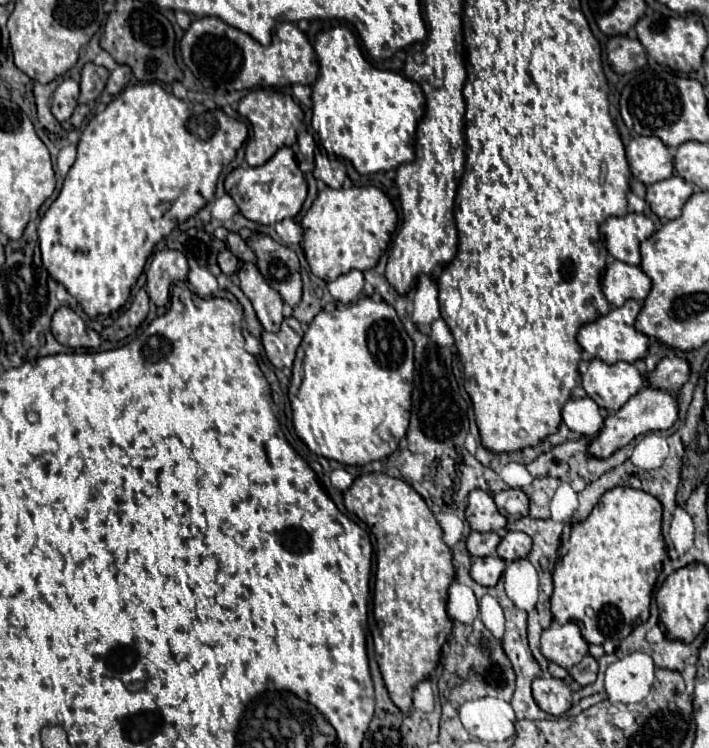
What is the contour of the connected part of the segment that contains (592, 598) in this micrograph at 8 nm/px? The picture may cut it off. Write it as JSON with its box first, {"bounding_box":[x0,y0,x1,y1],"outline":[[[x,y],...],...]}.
{"bounding_box":[552,487,666,645],"outline":[[[614,487],[602,495],[586,521],[572,525],[566,549],[554,567],[552,615],[558,623],[576,623],[588,643],[604,645],[606,641],[620,643],[630,631],[648,621],[650,597],[654,583],[662,571],[666,545],[662,537],[662,505],[650,493],[632,487]]]}

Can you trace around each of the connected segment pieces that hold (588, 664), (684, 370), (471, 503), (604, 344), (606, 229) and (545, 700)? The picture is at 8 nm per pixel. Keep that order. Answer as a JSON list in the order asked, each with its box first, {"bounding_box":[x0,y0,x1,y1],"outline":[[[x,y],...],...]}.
[{"bounding_box":[572,655,598,687],"outline":[[[586,655],[586,659],[582,659],[582,663],[572,667],[572,679],[576,683],[580,683],[582,687],[594,683],[596,673],[598,673],[598,663],[596,663],[596,659],[592,655]]]},{"bounding_box":[650,357,690,393],"outline":[[[664,357],[654,369],[654,377],[650,379],[650,385],[676,393],[688,381],[688,377],[690,377],[690,365],[686,359]]]},{"bounding_box":[466,491,506,533],"outline":[[[472,491],[468,495],[466,521],[478,533],[494,533],[506,527],[506,517],[498,515],[492,495],[486,495],[486,491]]]},{"bounding_box":[578,299,648,365],"outline":[[[630,299],[622,305],[622,307],[614,307],[608,315],[598,317],[596,321],[584,325],[578,333],[578,343],[580,347],[590,353],[592,357],[614,365],[618,361],[626,361],[626,363],[634,363],[638,359],[644,359],[648,355],[648,337],[640,331],[636,331],[634,323],[636,317],[640,313],[640,303],[634,299]]]},{"bounding_box":[600,213,654,265],"outline":[[[642,213],[610,217],[600,227],[610,255],[628,265],[640,265],[640,243],[654,233],[654,223]]]},{"bounding_box":[532,677,572,715],"outline":[[[540,677],[532,683],[534,701],[538,707],[550,715],[564,715],[572,707],[572,691],[562,679]]]}]

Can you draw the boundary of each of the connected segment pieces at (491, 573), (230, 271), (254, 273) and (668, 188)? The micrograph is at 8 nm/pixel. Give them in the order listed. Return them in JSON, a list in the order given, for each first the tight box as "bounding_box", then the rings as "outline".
[{"bounding_box":[470,555,506,587],"outline":[[[488,555],[486,559],[472,559],[472,569],[470,575],[476,583],[484,587],[494,587],[506,569],[504,561],[498,559],[498,555]]]},{"bounding_box":[218,249,238,277],"outline":[[[226,249],[226,251],[222,251],[220,255],[218,255],[218,265],[220,265],[222,273],[230,277],[230,275],[234,275],[236,269],[238,269],[238,259]]]},{"bounding_box":[238,263,282,331],"outline":[[[244,263],[238,271],[240,277],[240,289],[244,295],[252,301],[256,317],[264,331],[278,331],[282,323],[282,297],[266,283],[266,279],[260,275],[256,263]]]},{"bounding_box":[646,175,692,219],"outline":[[[672,175],[670,179],[650,185],[646,191],[646,201],[660,219],[676,219],[690,195],[692,185],[678,175]]]}]

